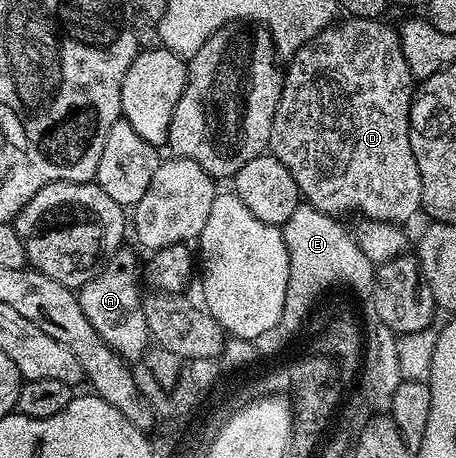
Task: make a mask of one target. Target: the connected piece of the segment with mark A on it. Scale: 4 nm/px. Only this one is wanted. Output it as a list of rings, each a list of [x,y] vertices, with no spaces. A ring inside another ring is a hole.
[[[122,246],[115,250],[115,254],[109,256],[108,262],[86,284],[81,285],[77,292],[77,301],[91,326],[107,342],[113,350],[123,357],[126,362],[136,362],[150,347],[151,337],[145,306],[143,303],[143,291],[137,285],[139,282],[139,266],[137,270],[137,256],[128,246]]]

